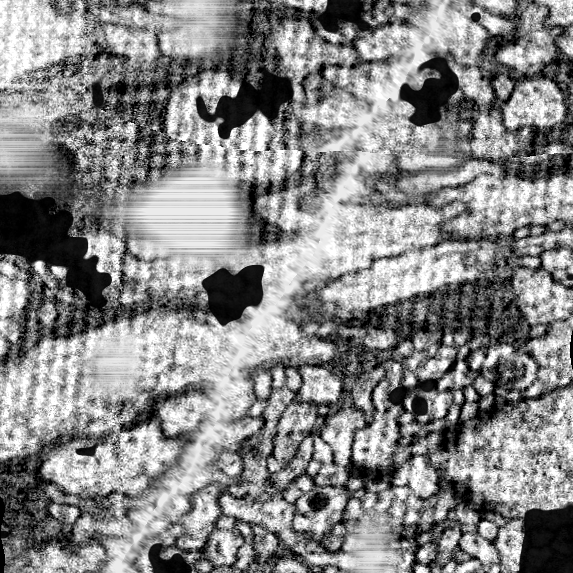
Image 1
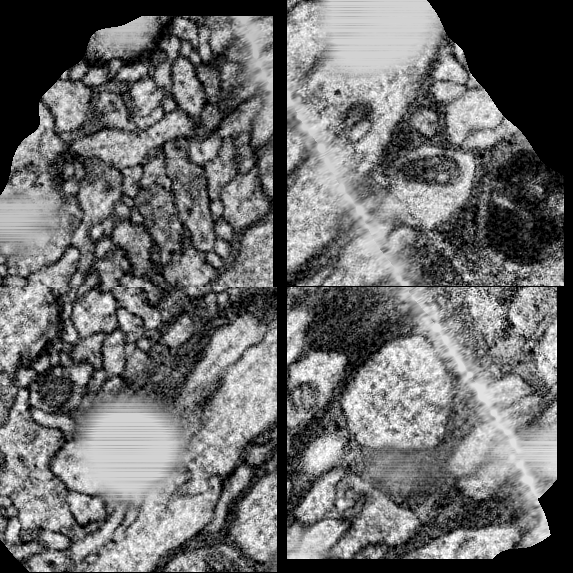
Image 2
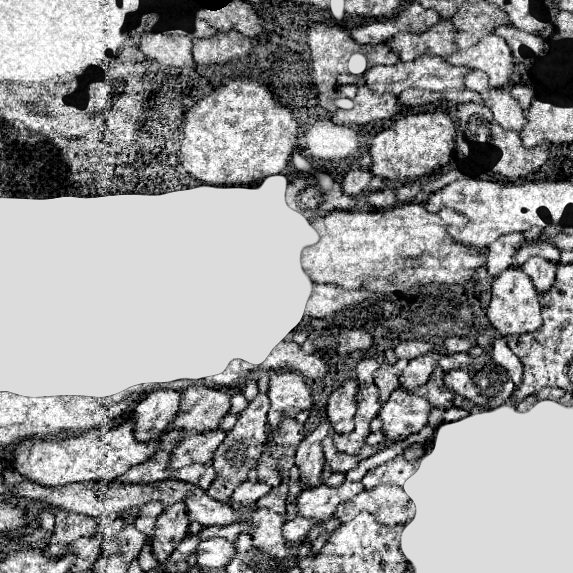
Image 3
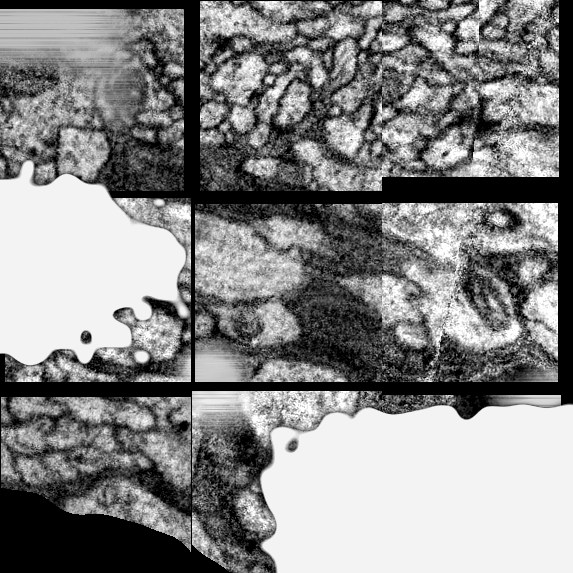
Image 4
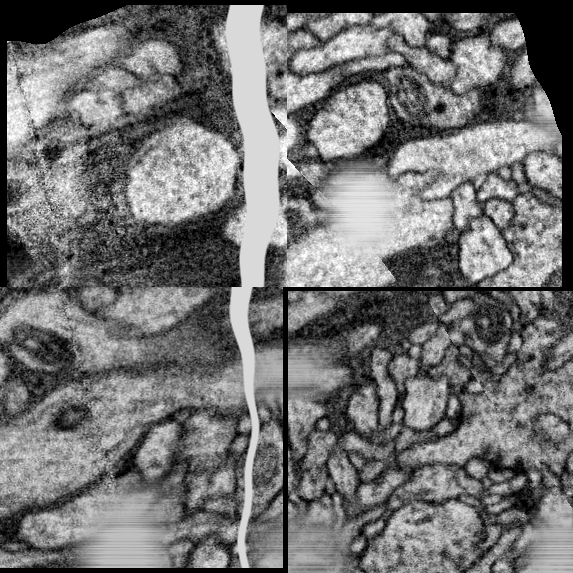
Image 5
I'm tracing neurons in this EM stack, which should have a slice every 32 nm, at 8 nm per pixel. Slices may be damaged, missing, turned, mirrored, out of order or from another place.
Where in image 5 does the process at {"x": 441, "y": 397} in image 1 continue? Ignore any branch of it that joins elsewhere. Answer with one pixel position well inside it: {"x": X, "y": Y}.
{"x": 425, "y": 406}

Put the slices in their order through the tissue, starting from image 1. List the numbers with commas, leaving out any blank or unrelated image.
1, 2, 3, 4, 5

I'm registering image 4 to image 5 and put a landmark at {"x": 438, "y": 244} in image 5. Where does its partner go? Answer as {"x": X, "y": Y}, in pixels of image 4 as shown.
{"x": 118, "y": 185}

